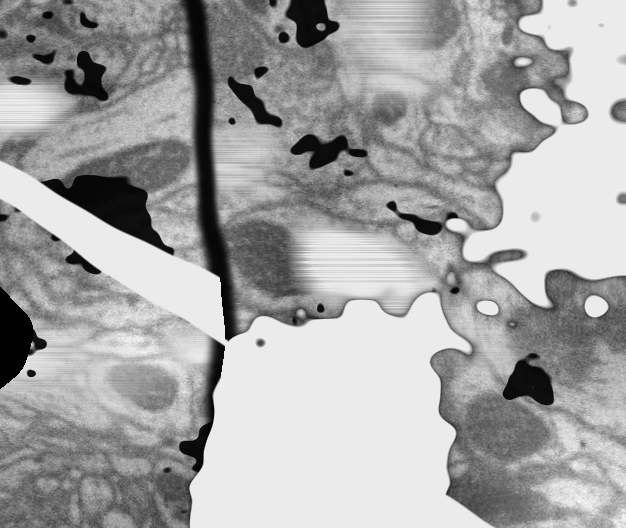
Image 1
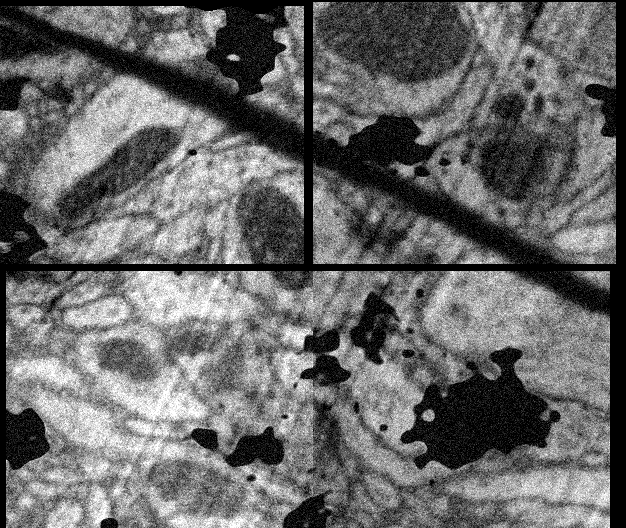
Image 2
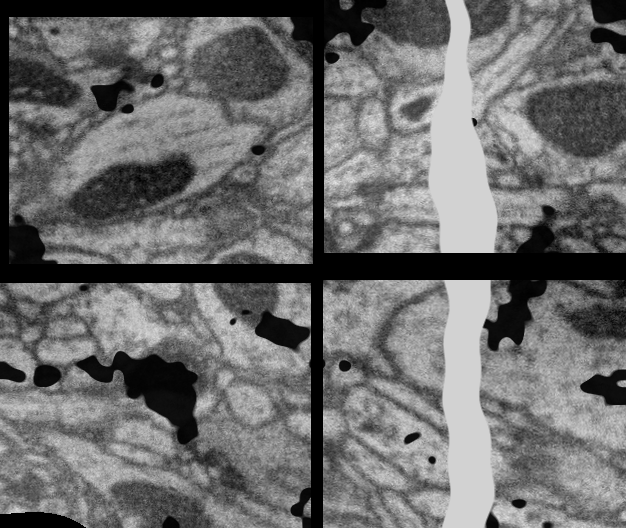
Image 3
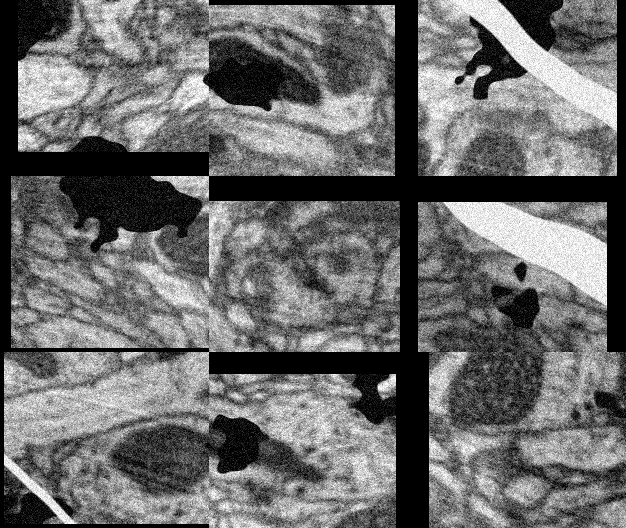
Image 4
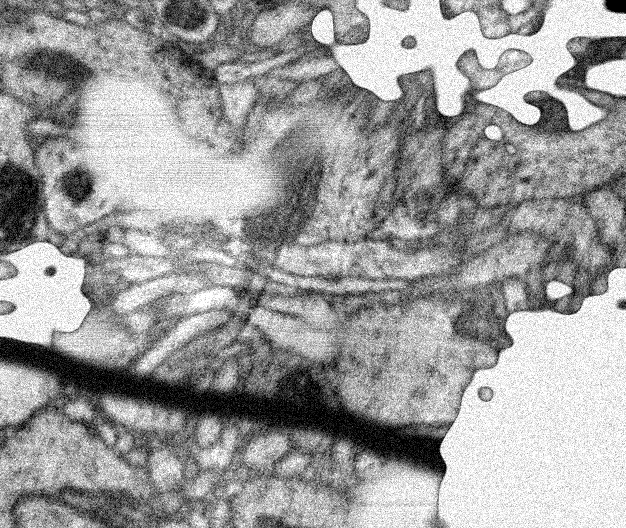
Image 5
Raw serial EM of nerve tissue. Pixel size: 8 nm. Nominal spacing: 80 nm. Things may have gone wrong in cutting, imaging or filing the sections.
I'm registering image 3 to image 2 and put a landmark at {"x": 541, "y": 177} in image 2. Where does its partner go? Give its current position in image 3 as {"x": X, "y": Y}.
{"x": 603, "y": 132}

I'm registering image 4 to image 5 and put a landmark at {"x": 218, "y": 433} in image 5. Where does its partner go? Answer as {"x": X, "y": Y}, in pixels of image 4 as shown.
{"x": 388, "y": 326}

